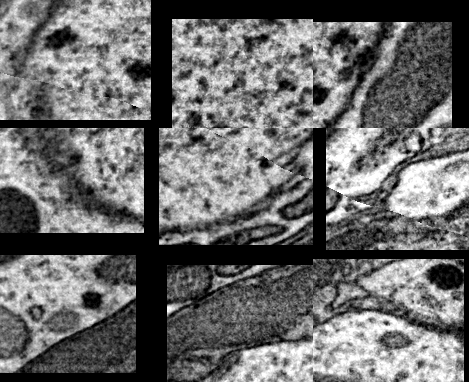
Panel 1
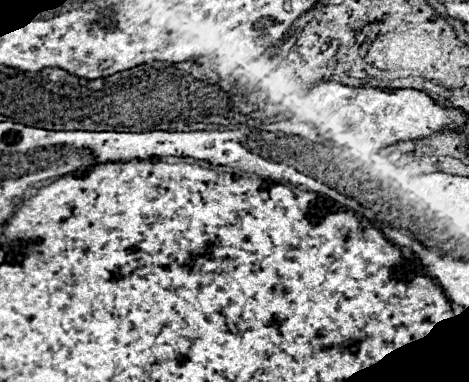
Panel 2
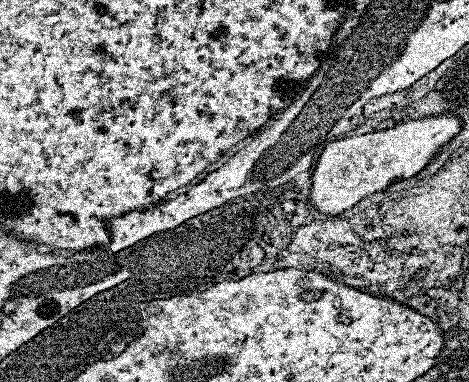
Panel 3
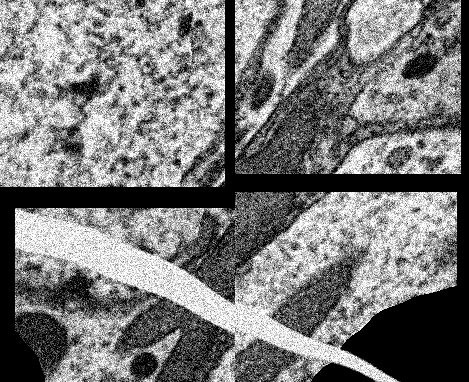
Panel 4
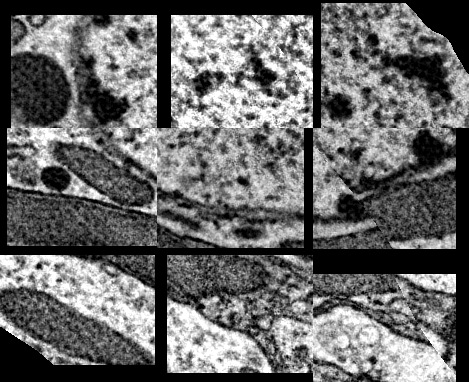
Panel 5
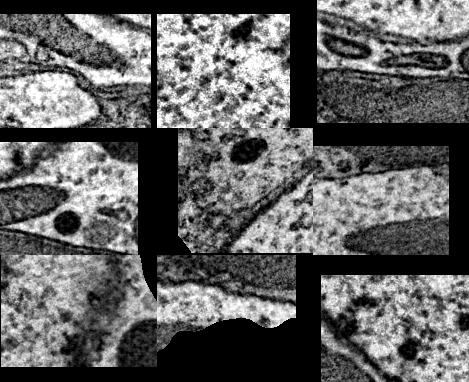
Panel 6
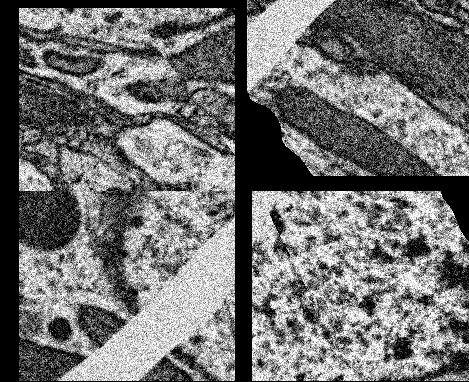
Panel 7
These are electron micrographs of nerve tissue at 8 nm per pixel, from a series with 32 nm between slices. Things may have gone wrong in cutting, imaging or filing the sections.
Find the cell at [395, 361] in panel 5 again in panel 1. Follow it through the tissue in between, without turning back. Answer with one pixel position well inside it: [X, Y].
[434, 188]

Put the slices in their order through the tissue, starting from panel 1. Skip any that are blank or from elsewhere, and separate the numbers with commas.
1, 7, 6, 4, 5, 3, 2

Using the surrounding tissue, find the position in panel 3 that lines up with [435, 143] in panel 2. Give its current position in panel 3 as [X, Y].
[414, 115]

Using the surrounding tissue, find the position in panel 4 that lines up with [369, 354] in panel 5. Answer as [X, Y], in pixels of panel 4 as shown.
[405, 0]

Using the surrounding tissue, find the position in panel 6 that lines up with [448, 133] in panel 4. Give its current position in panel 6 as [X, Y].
[271, 215]

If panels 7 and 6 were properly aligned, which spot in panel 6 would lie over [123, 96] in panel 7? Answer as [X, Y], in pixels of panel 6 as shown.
[113, 68]

